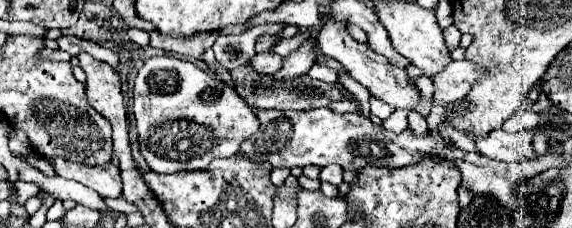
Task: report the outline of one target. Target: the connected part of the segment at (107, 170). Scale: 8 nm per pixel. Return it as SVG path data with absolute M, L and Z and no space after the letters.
M56 158L50 164L58 176L76 180L76 182L96 190L104 198L120 198L122 196L122 178L120 178L118 166L114 166L114 164L78 166L72 162L62 162L62 158Z

